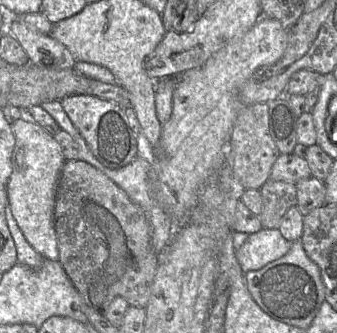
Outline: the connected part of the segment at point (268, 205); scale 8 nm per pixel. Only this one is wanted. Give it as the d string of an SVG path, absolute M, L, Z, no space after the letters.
M269 178L260 188L262 211L259 219L264 229L278 229L284 214L297 205L296 184Z

